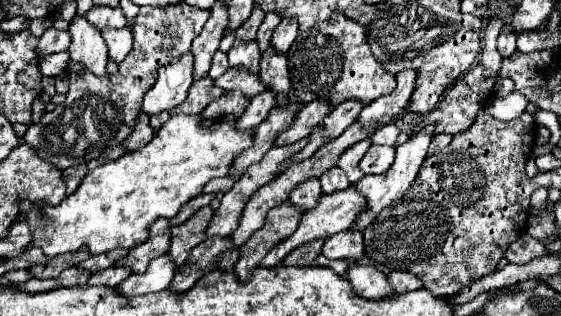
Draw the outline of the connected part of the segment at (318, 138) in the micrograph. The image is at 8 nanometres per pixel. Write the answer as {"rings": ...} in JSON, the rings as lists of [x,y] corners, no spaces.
{"rings":[[[345,101],[343,105],[337,105],[333,109],[333,113],[329,113],[325,117],[325,121],[315,127],[307,149],[303,149],[303,153],[299,153],[299,157],[291,157],[291,161],[287,161],[287,165],[291,165],[293,161],[301,161],[301,159],[311,157],[311,153],[315,153],[315,149],[319,149],[325,143],[329,143],[331,139],[339,137],[353,121],[357,121],[363,107],[365,107],[363,101]]]}

